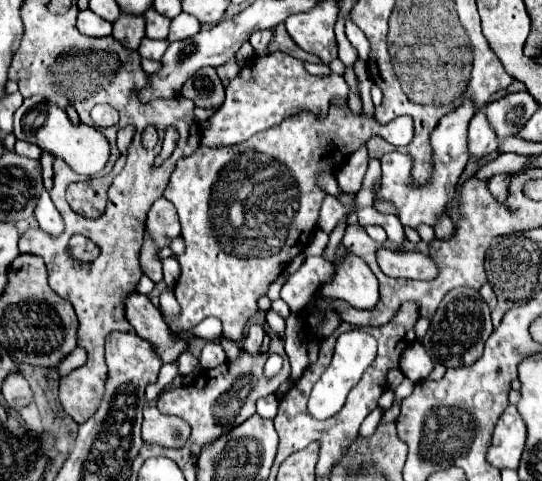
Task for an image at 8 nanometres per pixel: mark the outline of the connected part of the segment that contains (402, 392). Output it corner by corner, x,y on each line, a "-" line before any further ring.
404,379
404,381
402,381
396,389
394,389
395,400
400,402
404,401
404,399
406,399
412,391
414,391
414,383
412,383
410,379

